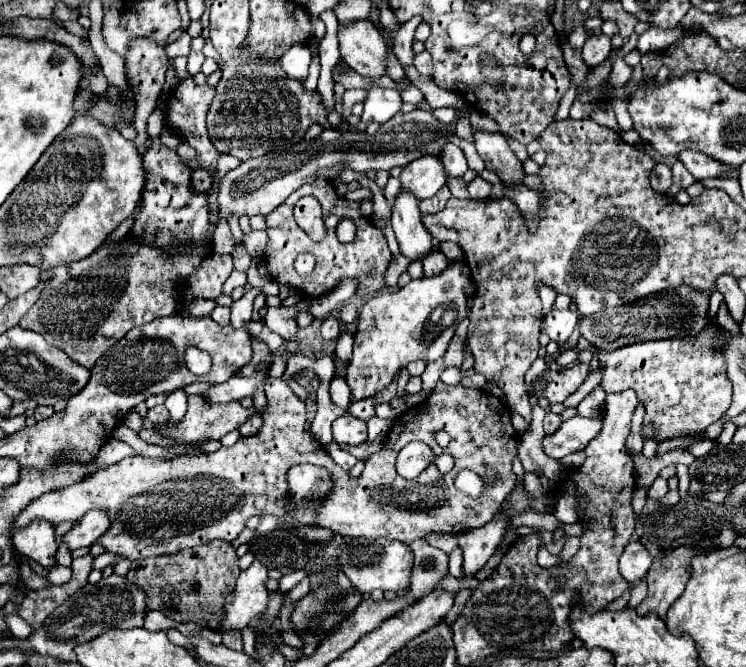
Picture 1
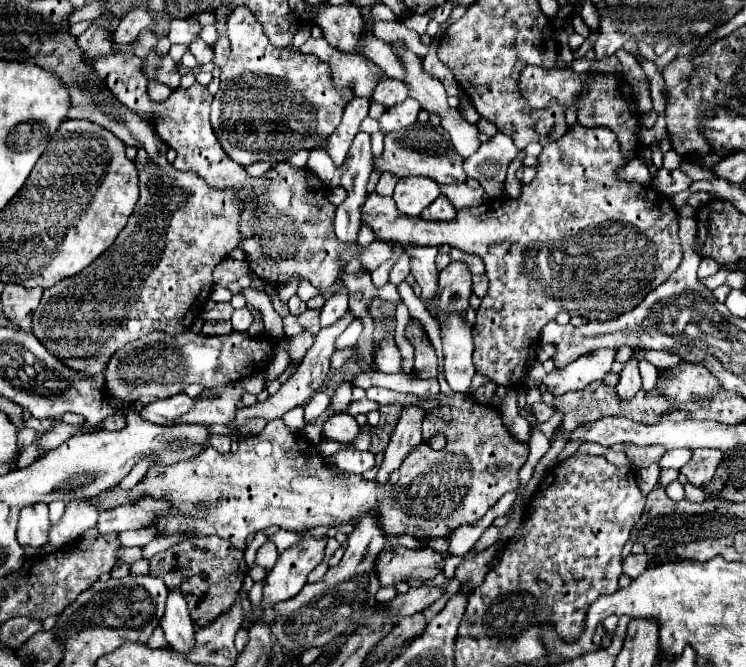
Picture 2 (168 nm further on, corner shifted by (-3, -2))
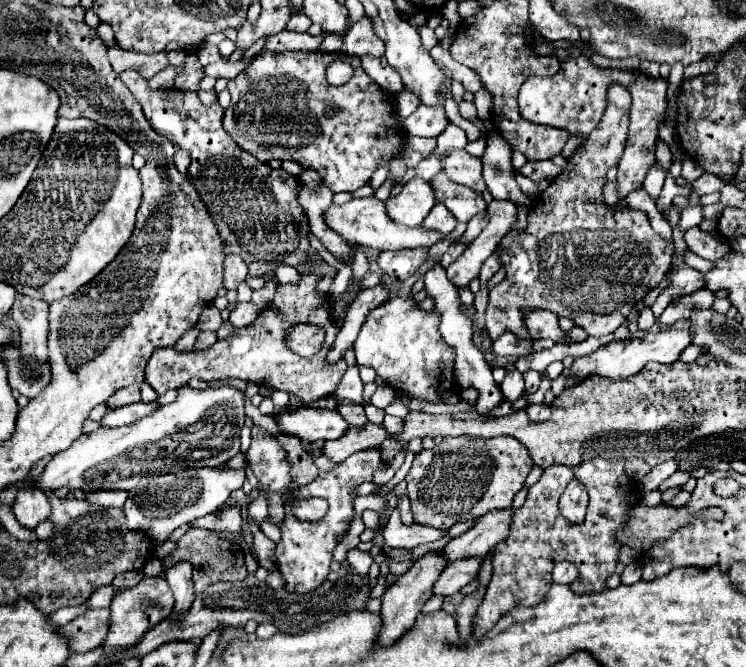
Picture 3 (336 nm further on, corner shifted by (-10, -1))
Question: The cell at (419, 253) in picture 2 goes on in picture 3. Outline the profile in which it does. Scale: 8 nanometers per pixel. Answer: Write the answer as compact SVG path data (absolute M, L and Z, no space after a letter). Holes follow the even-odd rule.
M432 265L426 275L424 275L424 283L426 283L426 293L428 297L434 299L434 311L440 313L440 335L444 337L444 341L454 349L456 353L456 361L454 361L454 373L456 373L456 385L460 387L476 387L480 391L480 397L476 401L476 411L478 413L488 413L494 405L498 405L500 401L504 401L504 395L500 391L500 387L496 385L496 381L492 379L492 369L486 365L480 349L474 345L474 327L472 327L472 319L464 313L462 309L462 301L458 295L458 287L454 283L448 281L444 267L440 265Z

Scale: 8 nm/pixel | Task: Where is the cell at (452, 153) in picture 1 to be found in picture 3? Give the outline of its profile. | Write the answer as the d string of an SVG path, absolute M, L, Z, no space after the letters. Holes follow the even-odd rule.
M498 133L488 137L486 149L480 157L484 163L484 169L482 169L484 181L494 199L508 199L508 201L530 207L532 199L526 197L516 183L516 169L512 165L512 153L514 149L508 145L508 141L504 141L504 137L500 137Z

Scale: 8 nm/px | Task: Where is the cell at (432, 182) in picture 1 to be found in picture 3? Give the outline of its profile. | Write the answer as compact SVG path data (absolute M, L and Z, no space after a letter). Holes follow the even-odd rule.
M414 177L404 183L400 195L386 201L386 211L392 221L406 227L418 227L434 205L436 197L432 193L432 185L420 177Z

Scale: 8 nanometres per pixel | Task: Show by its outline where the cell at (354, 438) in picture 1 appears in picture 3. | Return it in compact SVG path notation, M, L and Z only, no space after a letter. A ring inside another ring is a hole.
M304 407L294 413L284 413L280 417L280 427L302 441L318 441L318 439L338 439L348 431L348 423L336 409L312 409Z

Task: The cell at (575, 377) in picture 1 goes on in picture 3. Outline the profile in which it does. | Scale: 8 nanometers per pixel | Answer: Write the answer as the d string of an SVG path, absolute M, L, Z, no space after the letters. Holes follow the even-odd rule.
M676 321L670 331L666 333L648 333L642 339L628 339L628 341L612 341L608 345L602 345L598 351L594 351L588 357L578 357L570 369L564 369L560 377L566 379L588 379L588 377L608 377L608 379L628 379L636 375L644 363L648 361L658 361L658 363L674 363L680 355L690 345L690 331L688 331L688 321Z

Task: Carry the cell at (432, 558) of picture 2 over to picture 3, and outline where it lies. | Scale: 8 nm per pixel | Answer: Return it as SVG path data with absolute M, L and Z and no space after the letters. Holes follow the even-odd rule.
M498 509L498 511L492 511L492 513L486 513L484 517L480 517L476 521L476 525L468 531L468 533L462 533L460 537L456 539L450 539L442 549L442 557L452 563L456 559L468 559L468 557L484 557L486 553L490 553L504 537L508 537L508 531L510 531L510 517L512 517L512 511L508 509Z

